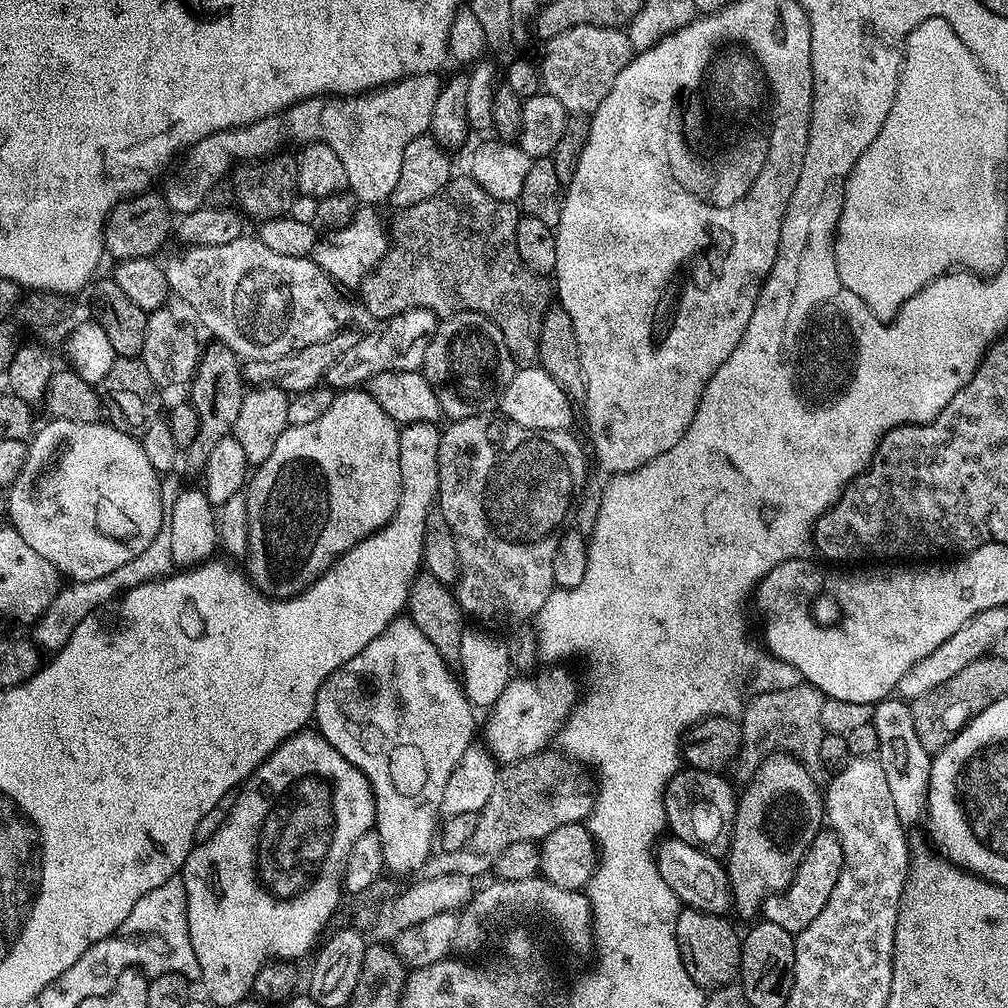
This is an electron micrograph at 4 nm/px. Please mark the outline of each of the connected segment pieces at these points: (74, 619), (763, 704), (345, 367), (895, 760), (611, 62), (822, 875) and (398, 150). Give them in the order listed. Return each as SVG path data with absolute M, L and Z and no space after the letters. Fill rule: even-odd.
M165 522L158 530L154 542L150 542L150 546L146 546L146 550L142 550L142 554L138 554L138 558L126 562L126 566L118 566L118 570L97 580L72 582L67 585L69 588L61 587L53 601L46 606L44 615L35 621L32 629L36 629L30 634L31 639L45 653L48 651L48 654L55 654L62 646L66 646L66 642L70 642L70 634L74 634L74 626L78 626L78 622L82 622L82 618L86 618L86 614L90 614L95 608L101 608L103 604L109 604L110 601L130 591L134 586L142 586L146 582L159 580L161 576L169 575L173 568L170 554L170 526Z
M807 682L786 690L775 688L772 692L757 692L745 703L739 721L743 739L757 744L765 754L787 754L805 766L819 765L822 738L826 735L822 726L825 699L823 692Z
M424 308L403 312L383 321L376 336L361 335L358 346L354 346L324 375L323 383L333 390L352 390L363 385L371 376L383 372L418 372L424 367L426 346L434 338L438 327L438 318Z
M899 698L880 701L874 708L872 725L878 734L878 759L886 774L886 783L890 785L894 810L898 810L898 818L903 824L912 826L916 820L916 804L924 806L928 802L928 775L932 769L932 756L924 749L922 742L918 742L918 734L914 734L911 703Z
M574 26L543 45L542 88L562 102L569 114L591 114L610 94L614 78L632 61L634 50L627 31L602 26Z
M821 830L814 842L810 842L808 855L798 866L790 886L778 896L772 896L766 901L762 909L763 919L774 922L774 926L782 926L782 930L793 934L806 930L818 914L830 902L830 894L834 894L834 886L838 886L838 874L842 874L844 854L840 835L831 830Z
M427 72L421 76L408 76L405 80L395 80L393 84L367 92L311 96L309 100L292 104L274 116L259 120L257 124L210 134L187 149L179 163L167 173L168 181L162 187L164 201L176 214L205 207L212 195L212 187L225 179L237 162L267 157L264 155L274 151L283 140L300 140L330 146L346 169L348 188L361 205L380 204L391 197L394 185L398 183L406 146L431 129L434 102L438 102L441 83L437 73Z

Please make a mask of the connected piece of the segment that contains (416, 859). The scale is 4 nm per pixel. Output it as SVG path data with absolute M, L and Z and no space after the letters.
M397 618L392 620L391 623L388 624L386 630L382 630L382 634L378 638L374 638L374 642L370 642L365 646L360 653L354 658L350 658L350 662L346 662L337 670L333 676L330 678L326 678L326 682L321 686L318 690L318 694L316 695L316 711L314 713L315 719L320 720L329 720L328 724L328 732L325 731L323 733L323 738L326 742L330 742L330 746L334 746L334 750L338 750L338 754L342 754L342 758L346 758L346 762L350 762L355 766L355 768L359 768L361 774L366 777L368 780L368 784L372 787L372 796L376 800L376 822L374 825L374 830L378 834L378 838L380 839L380 846L382 848L382 858L384 859L385 869L391 870L391 868L412 868L416 867L416 870L423 869L424 865L427 864L429 856L433 855L434 852L434 841L438 836L438 825L442 820L442 813L440 811L440 803L442 802L442 794L446 791L446 782L450 782L450 774L454 774L454 770L458 765L460 765L460 759L462 758L462 754L466 754L466 750L470 745L474 743L475 734L477 735L478 726L476 730L476 716L477 713L474 711L474 707L464 695L464 689L461 688L461 683L454 677L452 678L451 674L448 673L449 669L446 667L444 660L436 650L434 650L434 646L430 646L430 642L426 642L426 638L422 634L420 630L418 630L418 626L413 622L411 618Z

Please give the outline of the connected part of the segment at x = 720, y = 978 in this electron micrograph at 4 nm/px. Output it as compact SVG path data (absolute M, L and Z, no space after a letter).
M681 907L676 919L676 941L686 966L686 974L702 989L721 988L727 984L737 983L740 975L740 942L741 933L736 933L729 917L714 912L703 912L697 908Z

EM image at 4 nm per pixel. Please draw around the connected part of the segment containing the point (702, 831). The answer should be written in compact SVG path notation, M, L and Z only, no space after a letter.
M681 767L668 779L664 788L664 818L671 835L677 840L697 846L716 844L725 839L736 819L737 793L716 772Z

